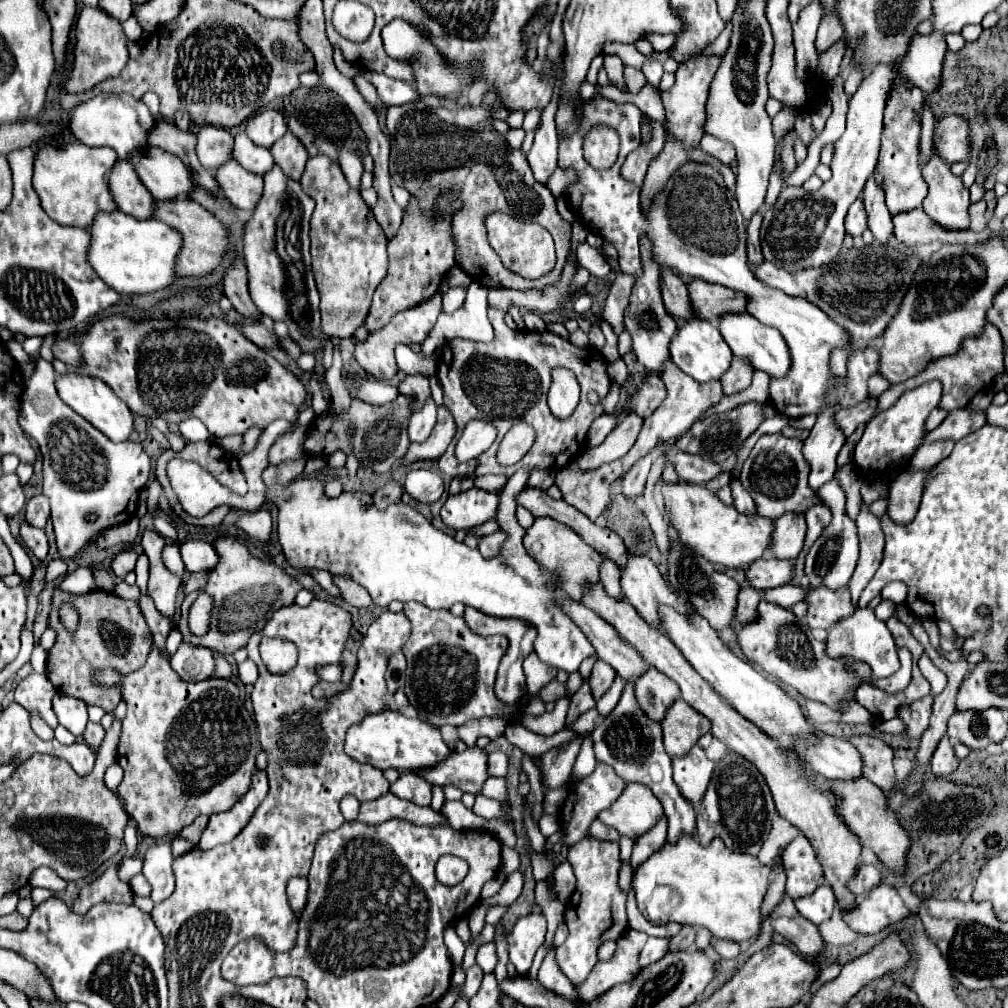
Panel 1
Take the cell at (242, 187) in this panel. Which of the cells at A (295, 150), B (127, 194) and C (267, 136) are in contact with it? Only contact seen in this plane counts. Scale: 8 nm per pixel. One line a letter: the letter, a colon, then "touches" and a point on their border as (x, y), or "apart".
A: apart
B: apart
C: apart

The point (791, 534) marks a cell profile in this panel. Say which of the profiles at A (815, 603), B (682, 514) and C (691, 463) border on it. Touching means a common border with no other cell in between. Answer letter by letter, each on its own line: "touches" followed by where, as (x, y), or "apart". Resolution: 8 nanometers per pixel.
A: apart
B: touches (770, 538)
C: apart

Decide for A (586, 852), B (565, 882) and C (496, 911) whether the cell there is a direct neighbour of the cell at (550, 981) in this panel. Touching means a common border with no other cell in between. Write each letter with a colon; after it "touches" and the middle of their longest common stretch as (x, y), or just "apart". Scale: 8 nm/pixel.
A: touches (560, 969)
B: apart
C: apart

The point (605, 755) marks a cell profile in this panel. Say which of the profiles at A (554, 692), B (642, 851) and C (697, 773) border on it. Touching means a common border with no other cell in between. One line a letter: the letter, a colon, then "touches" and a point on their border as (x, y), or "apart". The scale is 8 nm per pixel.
A: apart
B: touches (667, 826)
C: touches (678, 788)

